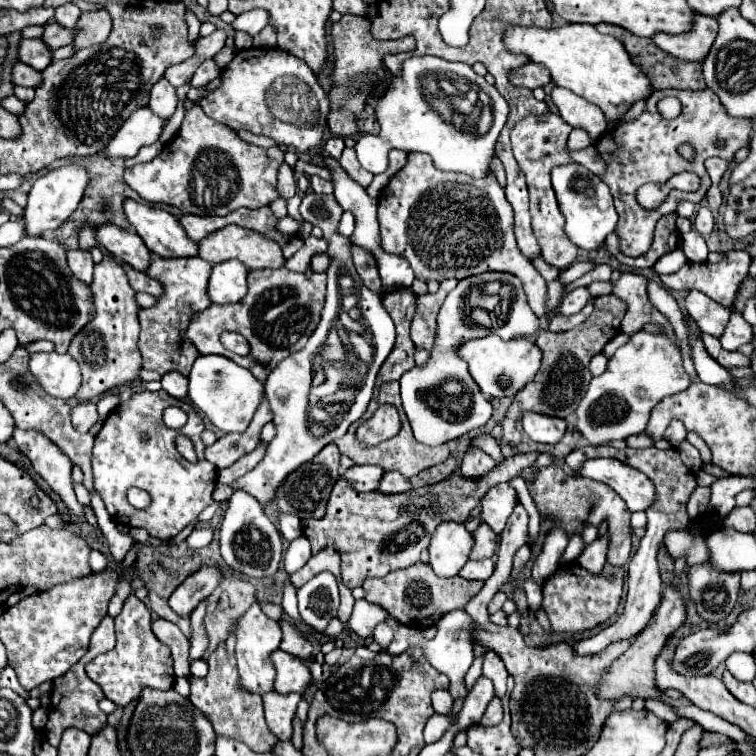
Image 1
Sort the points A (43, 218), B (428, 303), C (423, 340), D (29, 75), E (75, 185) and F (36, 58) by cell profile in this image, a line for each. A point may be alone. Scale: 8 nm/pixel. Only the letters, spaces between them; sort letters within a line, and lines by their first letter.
A E
B C
D
F

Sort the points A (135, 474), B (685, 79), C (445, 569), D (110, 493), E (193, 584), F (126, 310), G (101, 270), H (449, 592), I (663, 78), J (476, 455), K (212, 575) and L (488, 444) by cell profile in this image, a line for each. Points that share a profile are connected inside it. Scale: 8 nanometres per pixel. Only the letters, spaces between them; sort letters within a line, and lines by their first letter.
A D
B I
C
E K
F G
H
J
L

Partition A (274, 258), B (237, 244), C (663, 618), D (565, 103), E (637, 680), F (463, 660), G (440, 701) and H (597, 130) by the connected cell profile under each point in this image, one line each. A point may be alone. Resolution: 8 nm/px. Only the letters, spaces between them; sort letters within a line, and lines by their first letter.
A B
C E
D H
F
G

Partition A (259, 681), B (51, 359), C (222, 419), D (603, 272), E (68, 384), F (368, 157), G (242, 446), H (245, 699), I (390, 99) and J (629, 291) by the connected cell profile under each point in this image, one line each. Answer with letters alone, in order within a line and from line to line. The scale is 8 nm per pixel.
A
B E
C
D
F I
G
H
J

